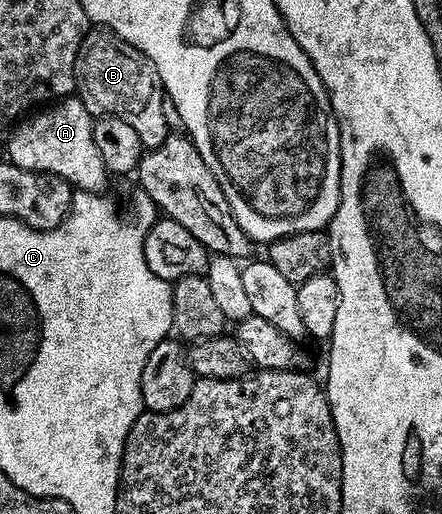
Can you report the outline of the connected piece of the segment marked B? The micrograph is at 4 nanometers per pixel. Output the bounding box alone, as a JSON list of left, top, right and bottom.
[75,29,169,148]

